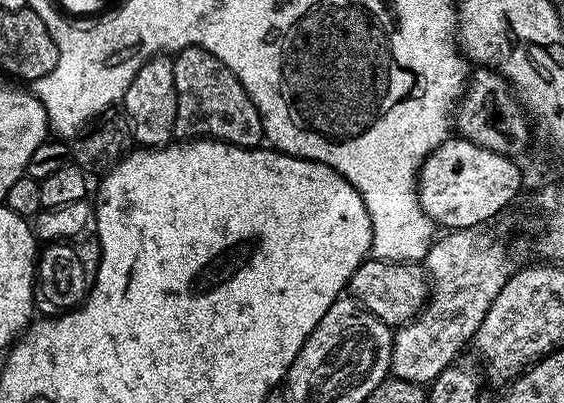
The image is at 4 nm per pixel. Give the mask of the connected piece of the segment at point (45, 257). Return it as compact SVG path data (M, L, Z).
M77 238L72 242L49 242L40 249L35 277L35 308L42 317L60 316L83 303L91 289L101 261L101 245L96 239Z

